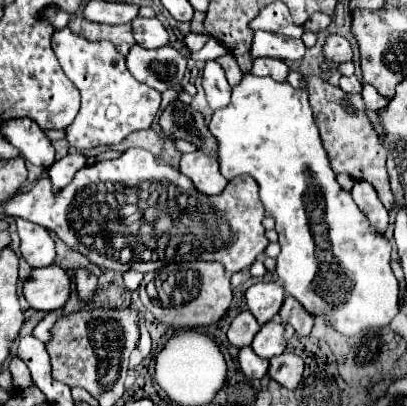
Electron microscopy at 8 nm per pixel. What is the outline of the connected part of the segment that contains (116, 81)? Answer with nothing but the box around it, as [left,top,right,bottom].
[53,27,161,151]

